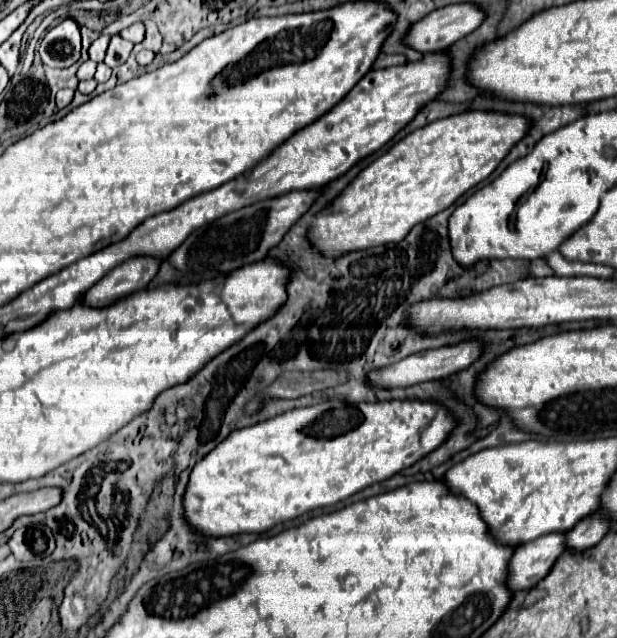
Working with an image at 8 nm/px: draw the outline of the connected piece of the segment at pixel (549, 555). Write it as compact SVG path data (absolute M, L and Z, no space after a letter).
M551 533L515 547L509 559L507 587L511 591L535 587L535 583L539 583L549 573L555 559L565 551L563 543L565 543L563 533L557 535Z

